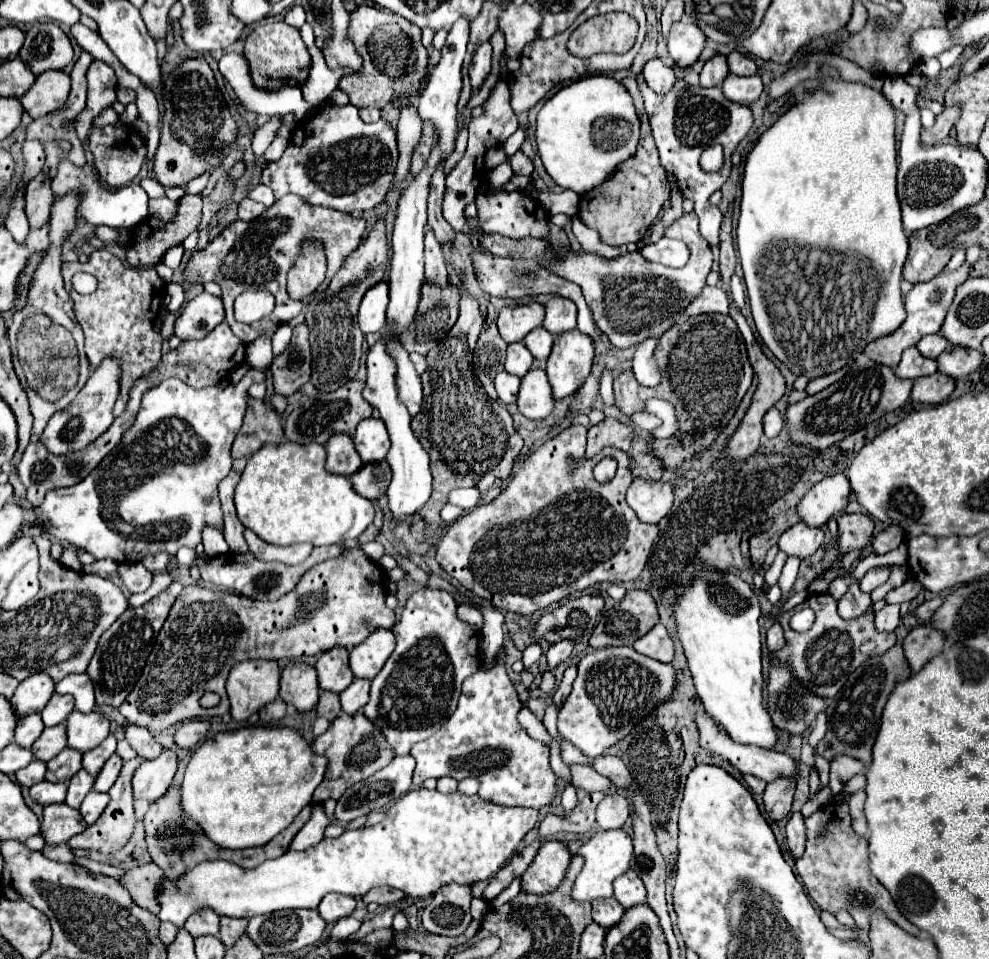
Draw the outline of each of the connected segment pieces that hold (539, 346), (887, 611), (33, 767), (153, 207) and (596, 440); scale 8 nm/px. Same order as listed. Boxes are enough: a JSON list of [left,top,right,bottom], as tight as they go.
[[524,327,552,359],[876,605,900,631],[16,759,46,787],[150,197,176,219],[586,417,636,457]]

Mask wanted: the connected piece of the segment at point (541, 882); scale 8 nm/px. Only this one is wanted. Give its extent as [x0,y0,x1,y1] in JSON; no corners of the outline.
[522,839,570,893]

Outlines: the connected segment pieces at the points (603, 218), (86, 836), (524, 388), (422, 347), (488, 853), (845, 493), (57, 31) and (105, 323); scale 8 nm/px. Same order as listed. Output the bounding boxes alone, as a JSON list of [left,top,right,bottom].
[[578,77,670,247],[68,757,142,853],[518,369,554,419],[402,285,460,357],[160,787,538,927],[798,475,852,527],[20,21,74,75],[62,249,166,417]]

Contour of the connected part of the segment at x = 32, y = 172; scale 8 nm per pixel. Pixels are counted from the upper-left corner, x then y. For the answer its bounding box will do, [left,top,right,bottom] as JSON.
[22,141,44,189]

